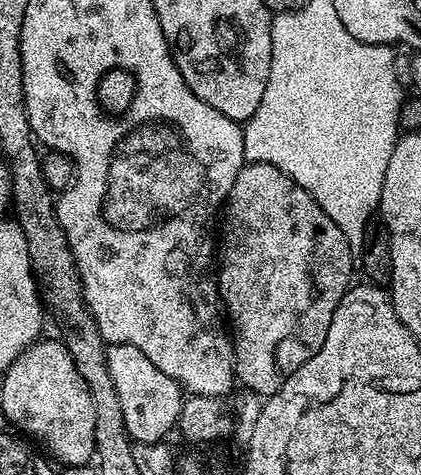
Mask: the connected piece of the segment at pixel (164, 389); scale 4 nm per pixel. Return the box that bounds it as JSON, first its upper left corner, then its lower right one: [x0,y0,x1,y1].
[106,345,184,445]

